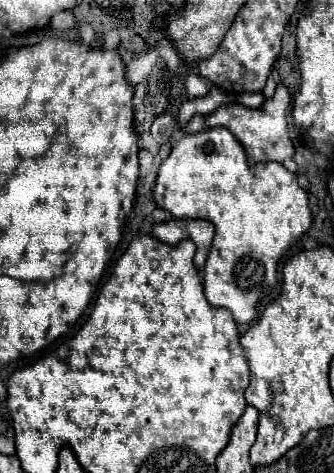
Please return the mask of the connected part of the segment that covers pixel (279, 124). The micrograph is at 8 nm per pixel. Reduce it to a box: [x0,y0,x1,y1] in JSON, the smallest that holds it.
[206,85,296,165]

